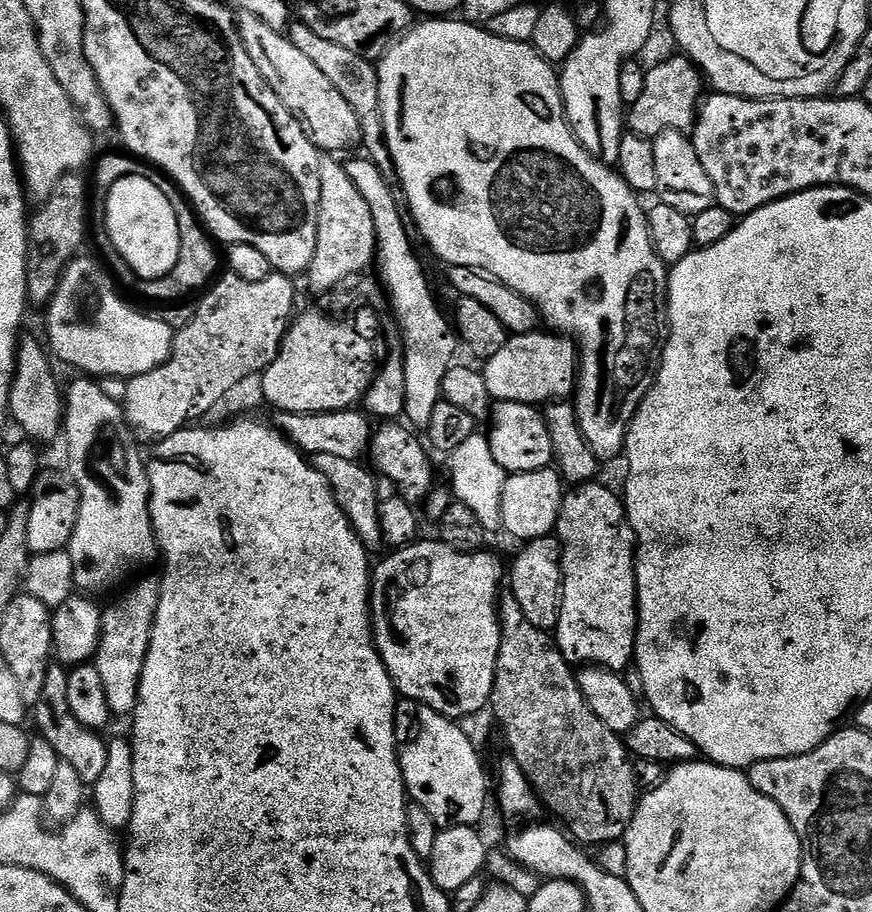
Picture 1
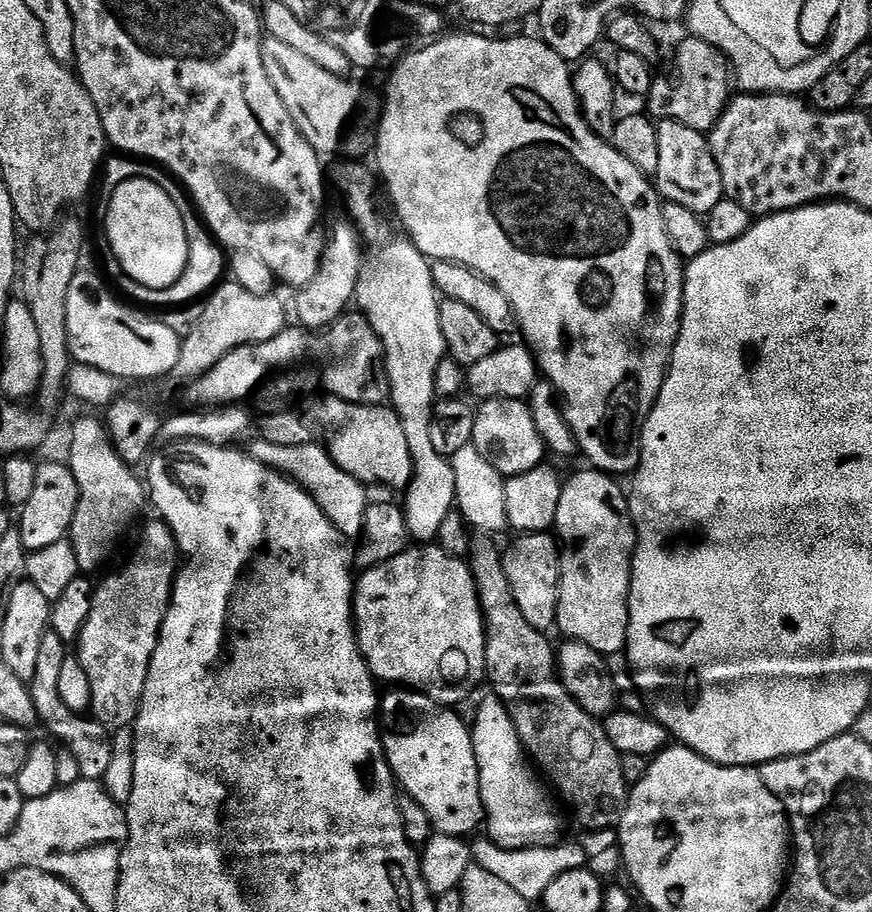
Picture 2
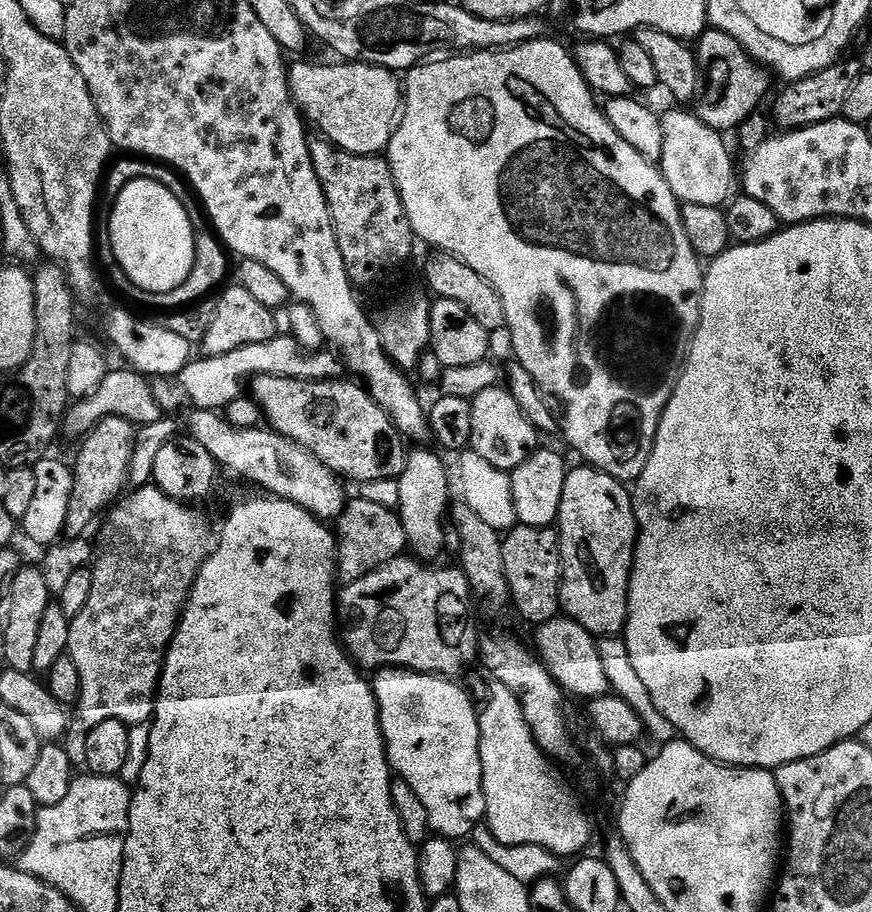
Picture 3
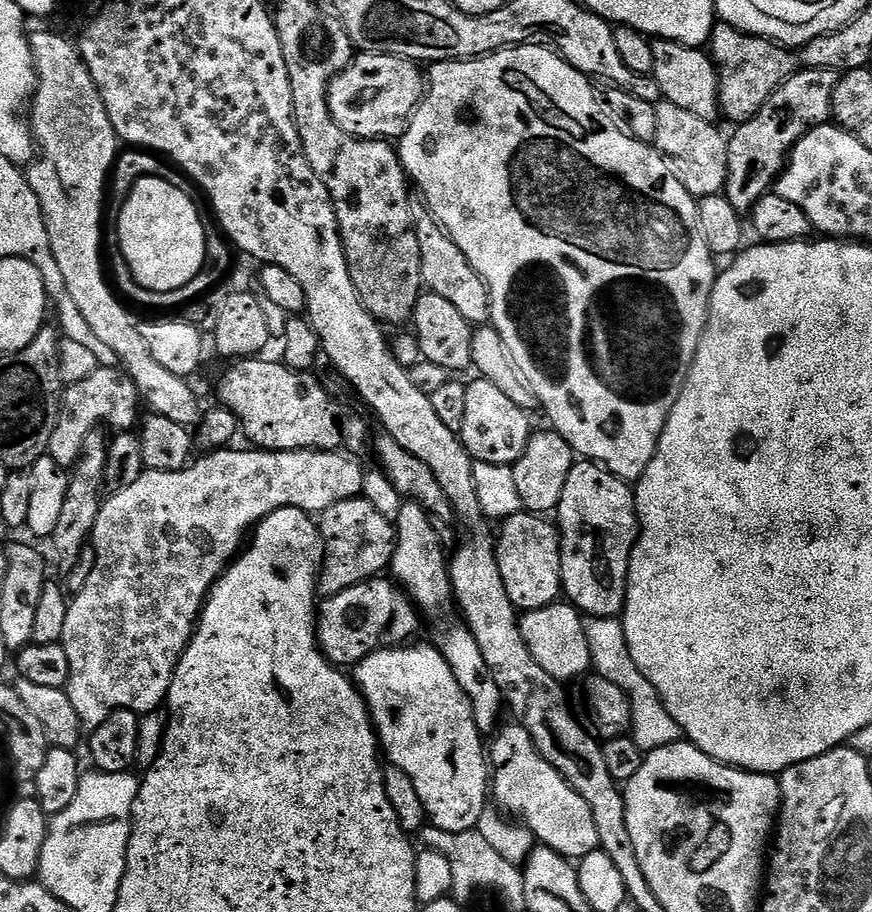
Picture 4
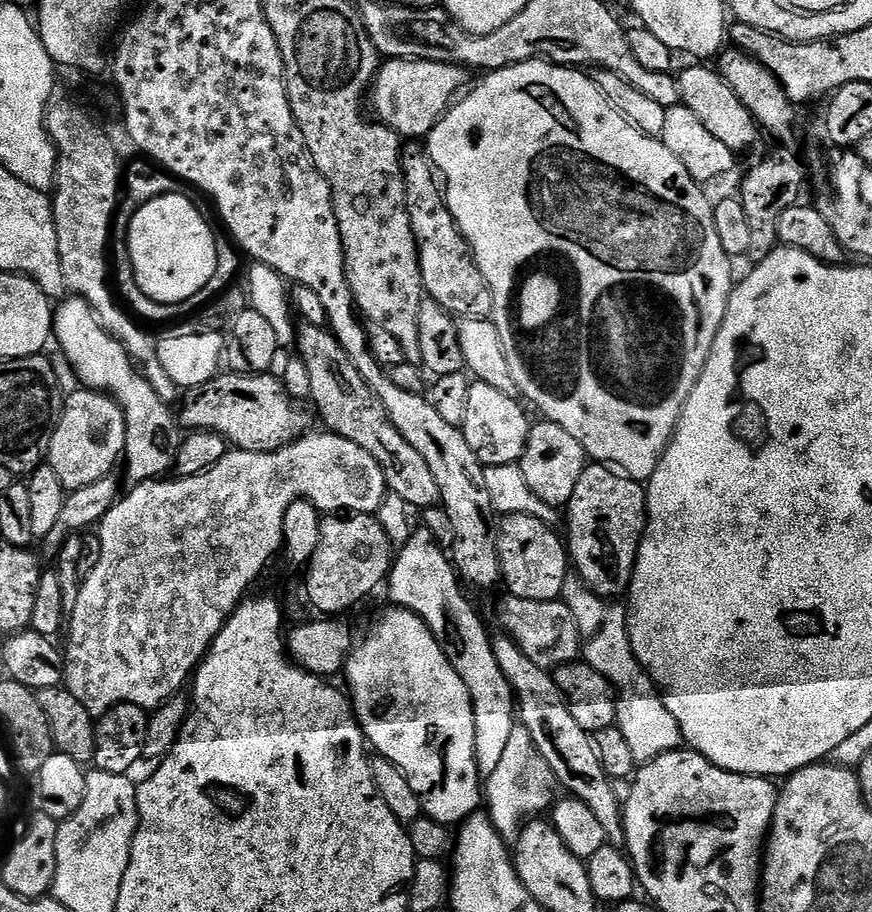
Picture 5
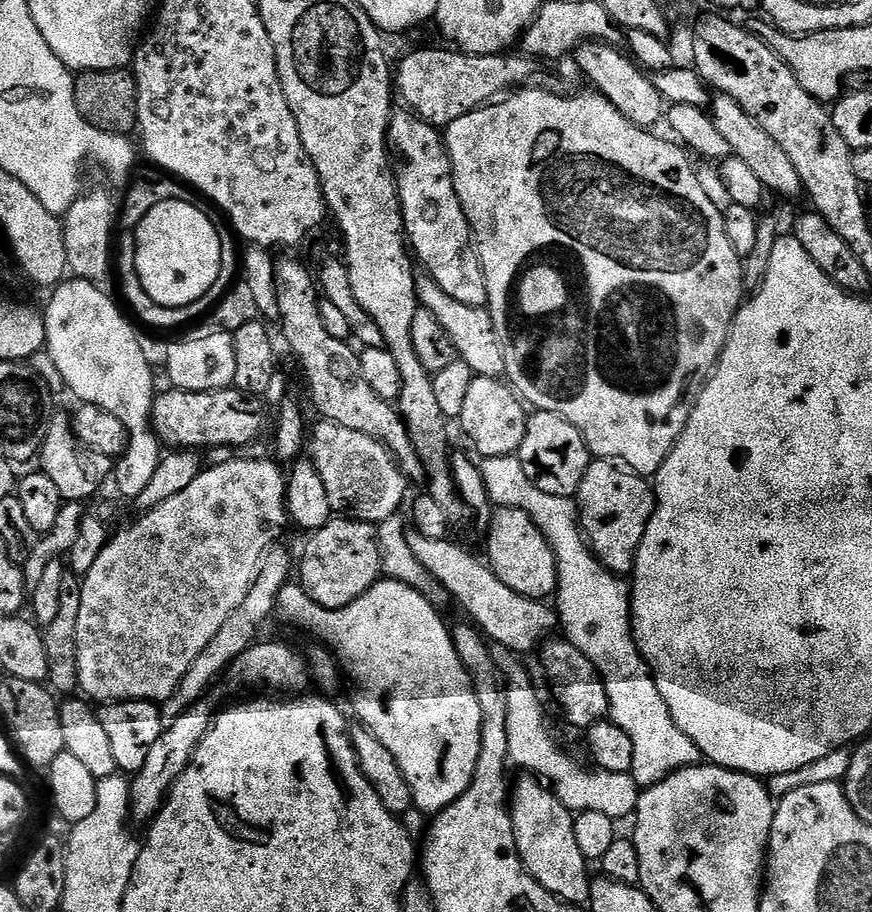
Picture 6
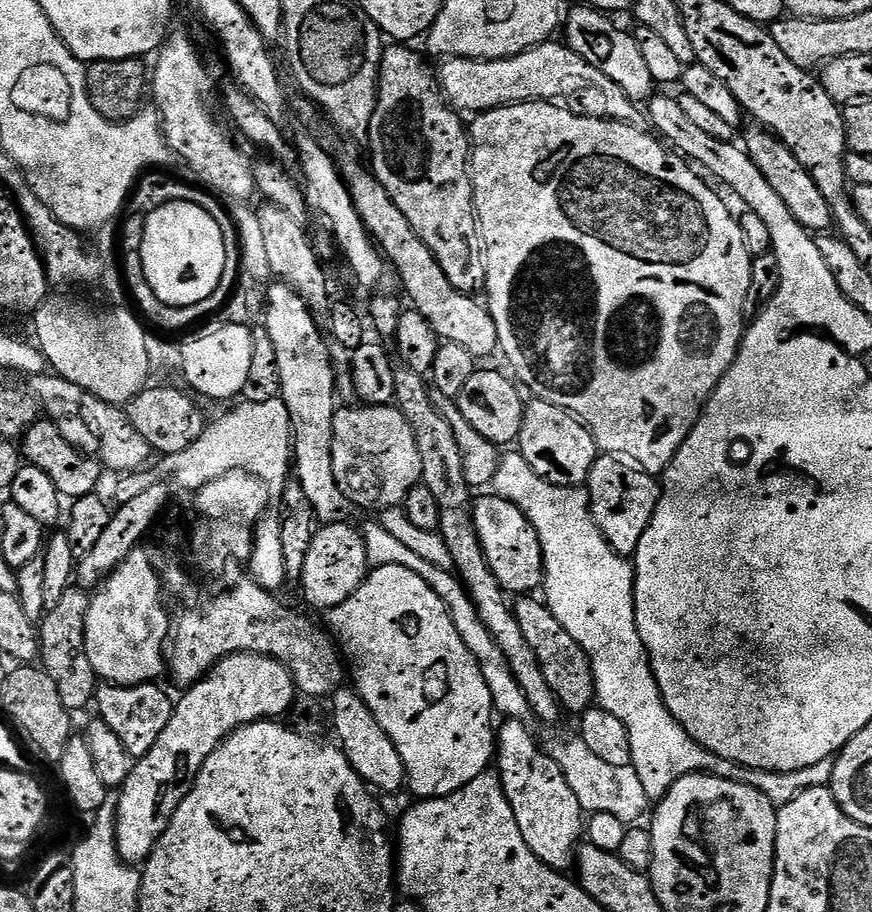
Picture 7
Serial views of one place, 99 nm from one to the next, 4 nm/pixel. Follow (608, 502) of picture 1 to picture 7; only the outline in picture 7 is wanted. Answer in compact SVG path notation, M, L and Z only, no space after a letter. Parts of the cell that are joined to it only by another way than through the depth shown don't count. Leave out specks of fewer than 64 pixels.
M600 454L590 470L586 487L592 521L596 523L606 542L620 556L635 557L638 542L642 542L642 534L646 534L660 501L660 484L657 477L648 475L621 457Z

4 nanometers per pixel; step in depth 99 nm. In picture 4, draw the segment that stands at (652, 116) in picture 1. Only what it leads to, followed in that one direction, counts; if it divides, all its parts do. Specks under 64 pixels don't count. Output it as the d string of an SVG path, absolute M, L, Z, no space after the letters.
M723 22L717 23L712 30L710 55L720 73L723 119L733 120L736 126L757 116L764 103L798 71L796 60L792 57L795 55L787 47L759 36L747 36L745 32Z

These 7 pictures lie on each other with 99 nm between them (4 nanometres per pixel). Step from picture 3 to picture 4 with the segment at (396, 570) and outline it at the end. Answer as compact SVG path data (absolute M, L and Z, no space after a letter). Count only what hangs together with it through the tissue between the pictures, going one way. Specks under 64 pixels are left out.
M373 578L351 584L339 592L321 599L316 617L316 643L331 664L355 666L382 648L395 648L408 640L420 628L422 616L412 597L391 579Z

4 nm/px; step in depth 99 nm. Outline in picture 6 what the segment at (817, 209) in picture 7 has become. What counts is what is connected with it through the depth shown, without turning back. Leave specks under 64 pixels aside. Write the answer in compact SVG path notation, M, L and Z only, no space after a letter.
M716 92L711 97L710 119L716 127L717 136L723 140L725 149L731 155L742 158L746 166L750 166L761 186L767 191L769 188L770 191L777 192L780 196L801 195L798 170L794 170L794 162L790 162L786 150L782 150L782 146L778 146L778 142L774 142L774 138L770 138L770 134L766 134L766 130L762 130L762 126L758 126L758 122L750 118L750 114L746 114L746 110L742 110L742 106L738 106L738 102L730 98L730 94Z

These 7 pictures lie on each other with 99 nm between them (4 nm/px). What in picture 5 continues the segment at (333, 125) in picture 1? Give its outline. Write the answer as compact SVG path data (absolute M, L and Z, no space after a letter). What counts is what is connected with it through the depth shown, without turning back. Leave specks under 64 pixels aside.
M385 59L377 68L376 77L370 85L370 100L372 96L372 108L376 111L375 119L402 138L427 137L457 97L469 87L468 76L469 69L463 68L460 64Z

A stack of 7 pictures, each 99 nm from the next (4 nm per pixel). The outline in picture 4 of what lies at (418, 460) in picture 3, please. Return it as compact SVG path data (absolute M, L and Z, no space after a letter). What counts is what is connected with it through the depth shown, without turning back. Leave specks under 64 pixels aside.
M401 503L400 512L394 521L396 549L392 555L390 572L393 572L391 575L395 583L412 597L412 603L423 613L427 623L428 620L432 623L432 636L436 639L433 640L434 647L444 655L450 670L454 670L454 678L458 678L458 686L462 686L468 696L478 730L481 734L488 734L488 731L491 733L501 723L500 711L503 713L506 708L504 695L502 690L498 690L498 682L494 682L494 674L490 674L490 666L486 666L486 658L482 658L482 650L478 650L474 634L464 623L454 603L446 549L441 546L432 521L432 517L420 505Z

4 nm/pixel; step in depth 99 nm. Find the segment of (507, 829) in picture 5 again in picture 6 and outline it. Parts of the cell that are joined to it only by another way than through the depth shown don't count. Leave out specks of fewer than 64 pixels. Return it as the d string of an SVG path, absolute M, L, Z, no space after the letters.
M492 644L492 661L496 663L499 675L503 683L507 685L504 688L506 694L506 746L508 747L508 763L513 769L524 768L525 773L531 774L547 782L556 797L566 806L573 814L581 812L597 812L606 814L606 818L617 822L623 822L624 819L631 817L636 811L640 801L641 787L637 784L636 779L630 774L610 774L606 770L591 767L583 768L558 741L552 737L552 732L548 729L548 724L544 721L544 708L540 705L540 696L531 688L532 680L528 677L528 672L519 664L517 653L503 648L500 644Z

